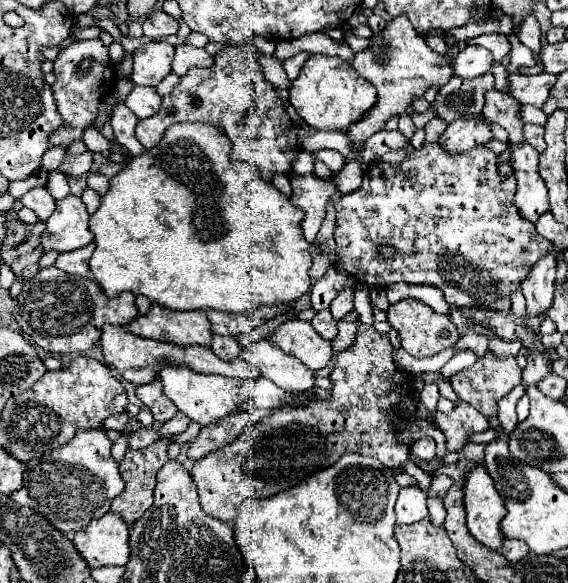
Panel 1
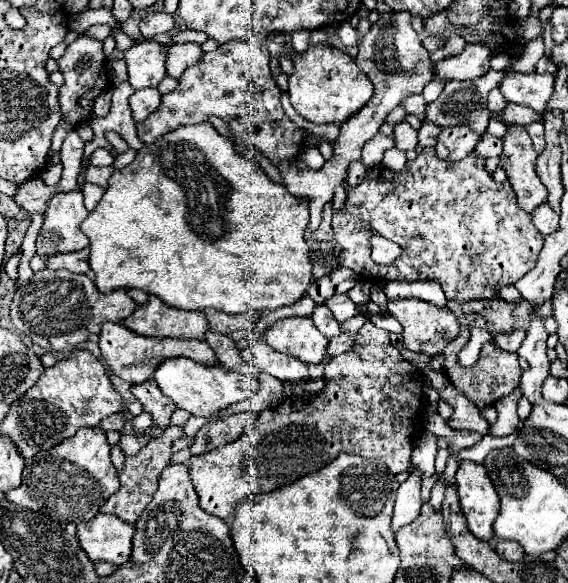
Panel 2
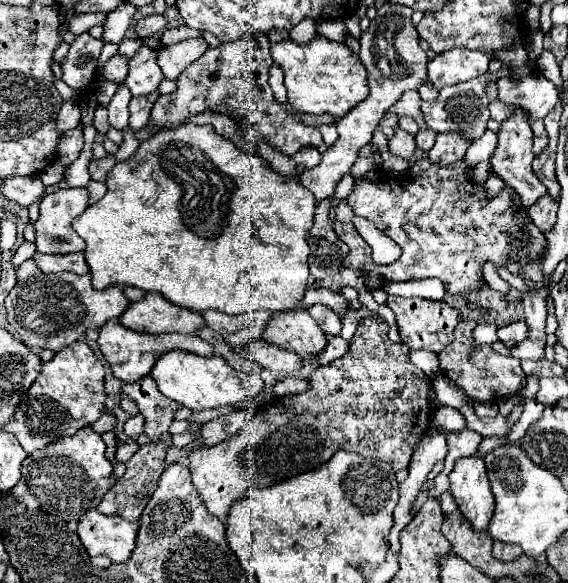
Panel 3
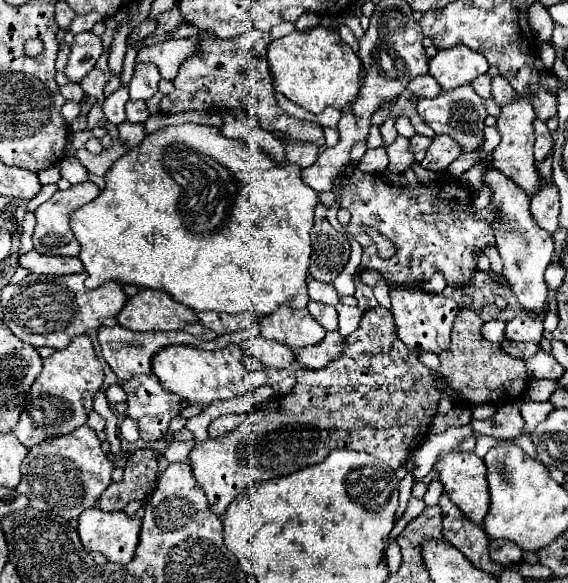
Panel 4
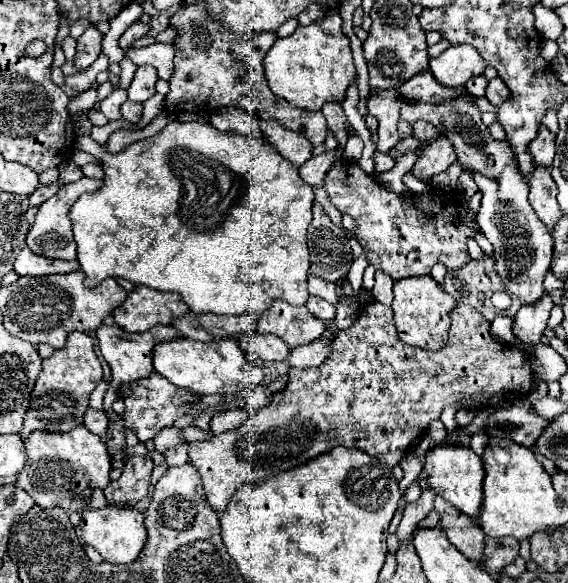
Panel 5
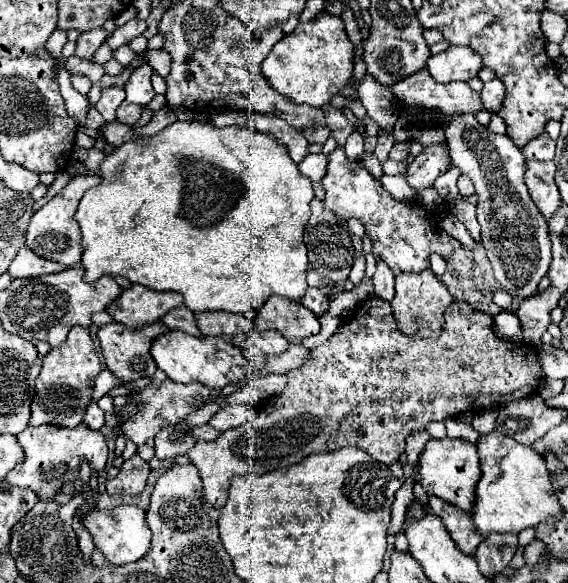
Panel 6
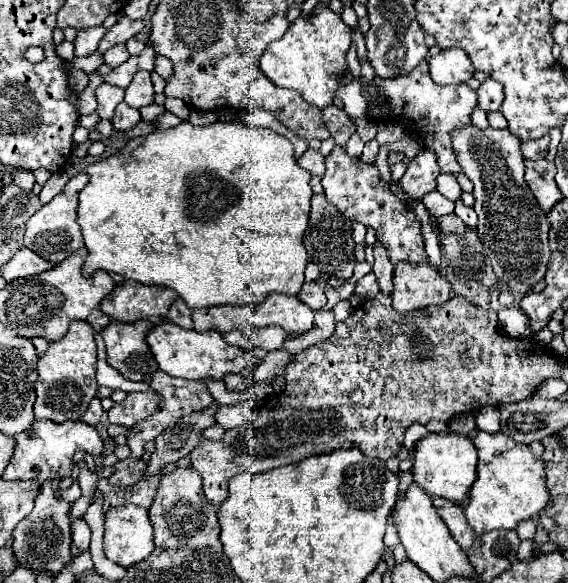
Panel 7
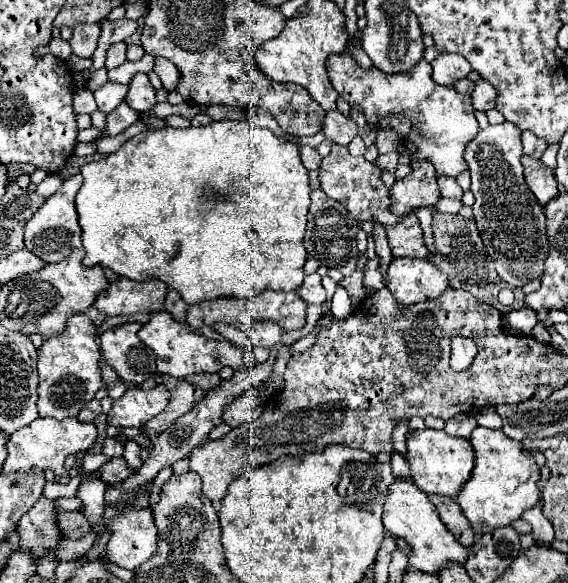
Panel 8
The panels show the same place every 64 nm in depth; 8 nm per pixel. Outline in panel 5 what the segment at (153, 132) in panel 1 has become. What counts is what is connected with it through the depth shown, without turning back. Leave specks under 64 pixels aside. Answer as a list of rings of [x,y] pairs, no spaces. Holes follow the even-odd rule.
[[[182,4],[172,26],[180,30],[176,44],[176,72],[170,78],[170,92],[164,98],[164,106],[170,112],[212,112],[224,106],[242,106],[254,112],[260,119],[277,120],[286,128],[302,134],[314,146],[324,144],[326,120],[322,112],[306,112],[284,104],[270,90],[264,72],[264,56],[276,42],[274,32],[252,32],[234,34],[224,32],[222,24],[208,18],[210,14],[196,4]]]

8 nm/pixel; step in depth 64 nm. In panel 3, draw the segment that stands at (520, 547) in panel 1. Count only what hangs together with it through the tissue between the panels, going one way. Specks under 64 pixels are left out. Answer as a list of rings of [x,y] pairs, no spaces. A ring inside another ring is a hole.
[[[502,542],[502,550],[500,550],[498,556],[500,556],[500,560],[510,562],[510,560],[516,560],[516,558],[522,556],[522,548],[516,546],[516,544],[504,544],[504,542]]]

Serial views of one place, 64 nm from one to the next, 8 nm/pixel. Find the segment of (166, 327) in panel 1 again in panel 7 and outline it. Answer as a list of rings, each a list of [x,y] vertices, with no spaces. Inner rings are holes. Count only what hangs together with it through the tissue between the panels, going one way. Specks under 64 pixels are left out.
[[[124,282],[114,288],[100,310],[118,322],[138,322],[142,318],[164,316],[172,302],[178,298],[174,290],[162,286],[144,286],[138,282]]]

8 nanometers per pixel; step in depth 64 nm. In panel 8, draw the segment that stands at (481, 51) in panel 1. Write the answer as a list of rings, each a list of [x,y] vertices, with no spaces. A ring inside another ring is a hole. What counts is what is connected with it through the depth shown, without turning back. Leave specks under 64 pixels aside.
[[[440,54],[432,60],[432,78],[440,86],[452,86],[456,80],[462,80],[470,74],[470,64],[460,54]]]

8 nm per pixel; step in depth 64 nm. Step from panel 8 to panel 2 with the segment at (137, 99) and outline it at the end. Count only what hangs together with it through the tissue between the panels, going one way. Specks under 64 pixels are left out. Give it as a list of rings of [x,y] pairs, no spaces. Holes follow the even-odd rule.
[[[144,40],[128,50],[119,51],[117,48],[111,53],[109,61],[124,59],[128,64],[128,82],[134,90],[140,88],[156,88],[160,80],[166,78],[164,60],[166,60],[168,46]]]

